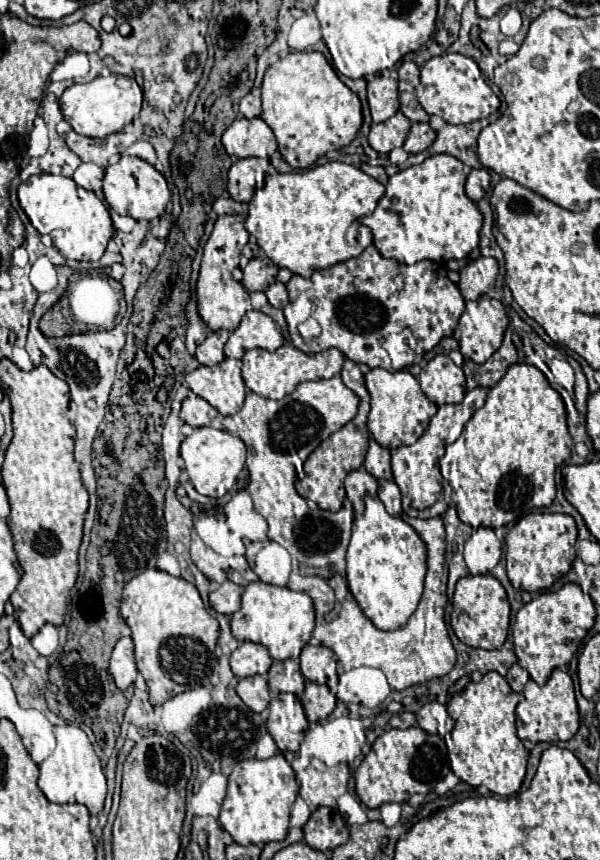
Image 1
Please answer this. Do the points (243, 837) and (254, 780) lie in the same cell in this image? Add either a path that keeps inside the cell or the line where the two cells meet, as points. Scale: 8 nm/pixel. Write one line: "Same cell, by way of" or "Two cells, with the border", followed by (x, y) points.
Same cell, by way of (264, 794)

